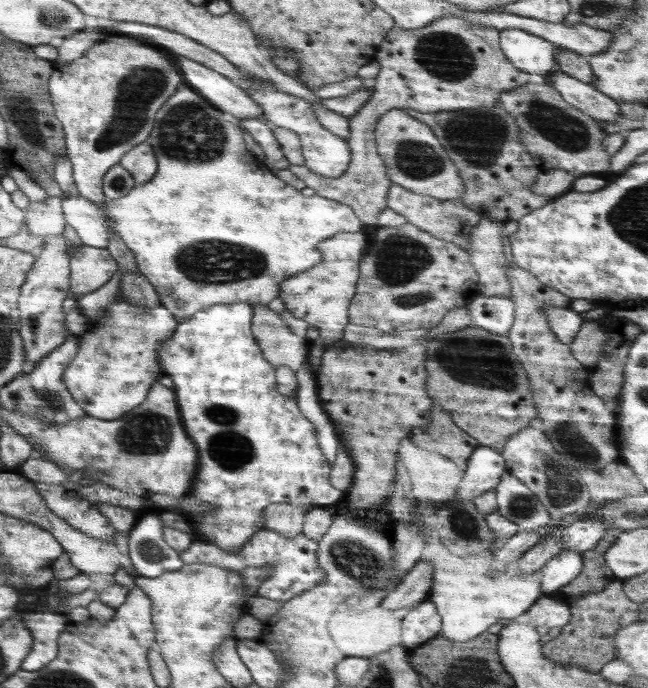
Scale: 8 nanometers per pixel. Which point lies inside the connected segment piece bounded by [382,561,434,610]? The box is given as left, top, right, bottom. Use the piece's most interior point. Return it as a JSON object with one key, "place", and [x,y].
{"place":[414,588]}

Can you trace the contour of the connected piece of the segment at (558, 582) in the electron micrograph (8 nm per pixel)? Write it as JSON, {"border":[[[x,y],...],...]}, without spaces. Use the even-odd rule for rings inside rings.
{"border":[[[562,551],[542,567],[541,596],[552,596],[570,584],[582,570],[582,553]]]}

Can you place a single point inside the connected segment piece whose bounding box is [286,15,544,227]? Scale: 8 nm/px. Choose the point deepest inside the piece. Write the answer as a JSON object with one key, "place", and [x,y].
{"place":[449,65]}

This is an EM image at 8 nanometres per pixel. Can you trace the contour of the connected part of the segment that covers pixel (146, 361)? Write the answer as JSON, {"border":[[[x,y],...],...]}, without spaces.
{"border":[[[122,291],[111,306],[103,308],[102,316],[99,317],[99,322],[96,322],[96,319],[92,320],[92,325],[80,336],[78,354],[72,359],[63,378],[76,402],[90,417],[100,420],[120,419],[124,414],[140,407],[140,404],[145,402],[152,384],[159,382],[165,375],[164,365],[160,361],[161,345],[173,336],[178,322],[163,305],[155,308],[133,306],[125,300]]]}

